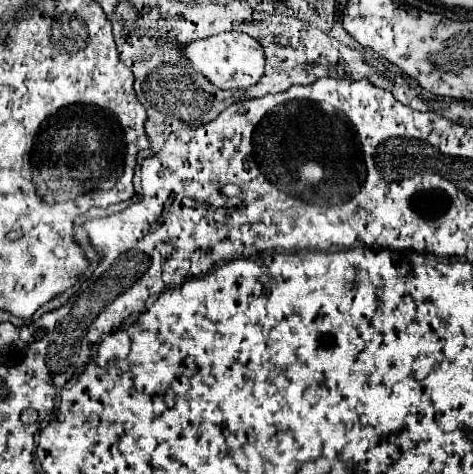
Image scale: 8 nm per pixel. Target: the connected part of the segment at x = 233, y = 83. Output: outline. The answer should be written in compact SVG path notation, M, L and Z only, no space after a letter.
M239 31L219 33L219 35L213 35L207 39L179 45L177 51L183 55L183 59L187 63L193 65L193 69L197 73L207 77L207 81L217 89L231 89L231 91L247 89L261 79L263 69L265 69L263 45L257 39L249 37L247 33L239 33Z

